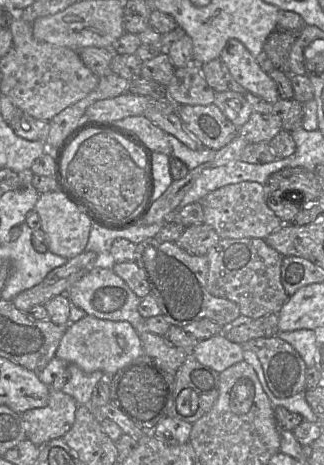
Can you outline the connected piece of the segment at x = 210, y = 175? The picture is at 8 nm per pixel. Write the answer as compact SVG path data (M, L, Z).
M294 154L286 158L276 158L266 164L252 164L237 160L223 166L204 169L183 197L178 209L183 209L190 203L199 202L208 193L226 185L247 181L266 185L272 173L292 166L293 159Z

